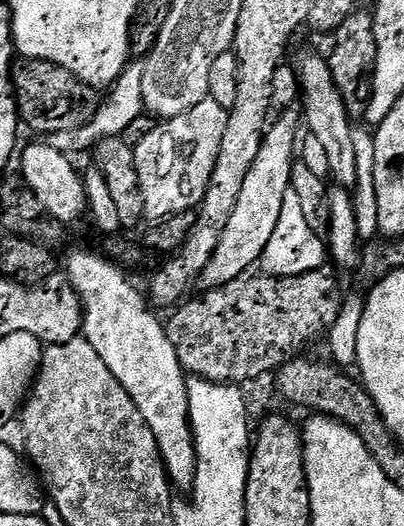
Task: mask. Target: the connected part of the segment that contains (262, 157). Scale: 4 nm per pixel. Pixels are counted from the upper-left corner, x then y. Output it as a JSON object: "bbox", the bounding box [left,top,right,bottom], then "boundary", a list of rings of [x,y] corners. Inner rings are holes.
{"bbox":[199,107,301,289],"boundary":[[[293,107],[282,109],[274,123],[268,127],[261,142],[261,151],[253,162],[253,170],[249,170],[245,178],[241,198],[237,198],[237,206],[229,218],[229,226],[225,226],[225,234],[221,234],[221,242],[217,242],[213,258],[209,258],[209,266],[205,266],[199,275],[200,289],[225,286],[228,280],[248,275],[254,269],[251,267],[254,264],[256,267],[262,261],[265,246],[269,246],[269,238],[273,238],[273,230],[277,230],[277,218],[281,218],[285,194],[292,191],[291,171],[297,161],[295,135],[299,132],[299,124],[301,128],[300,109]]]}

